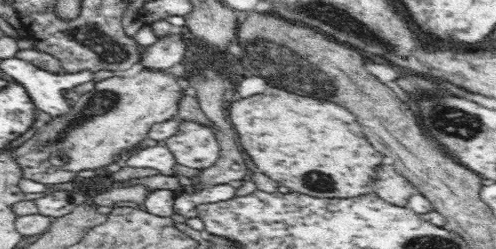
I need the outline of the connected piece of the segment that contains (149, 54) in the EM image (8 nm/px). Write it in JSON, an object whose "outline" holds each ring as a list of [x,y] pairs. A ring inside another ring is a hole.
{"outline":[[[182,33],[158,37],[154,44],[142,52],[140,62],[148,69],[170,70],[184,58],[184,44]]]}

